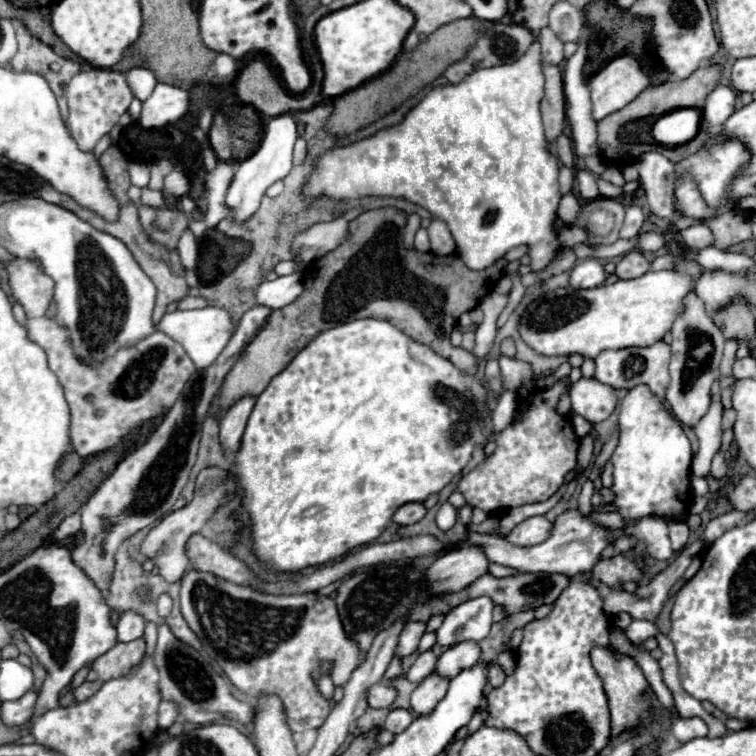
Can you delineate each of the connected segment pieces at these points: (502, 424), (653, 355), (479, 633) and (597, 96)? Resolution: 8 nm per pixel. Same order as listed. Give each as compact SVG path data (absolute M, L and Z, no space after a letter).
M504 390L504 394L500 396L494 412L492 412L492 420L494 420L494 428L506 428L512 422L512 416L516 414L518 408L518 394L512 390Z
M658 342L654 346L648 348L624 348L624 350L604 350L596 360L596 372L594 378L614 386L614 388L634 388L638 384L646 384L650 386L650 390L664 398L666 394L666 384L670 382L670 374L668 374L668 362L670 362L670 346L666 342Z
M480 596L478 600L468 600L448 612L442 626L436 630L436 642L444 648L450 648L462 640L484 640L490 634L494 604Z
M624 54L614 58L590 80L594 118L602 120L608 114L624 108L648 86L650 76L644 72L638 56Z

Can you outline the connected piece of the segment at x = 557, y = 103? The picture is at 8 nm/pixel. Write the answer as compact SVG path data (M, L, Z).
M542 62L542 72L546 78L546 84L544 84L544 98L540 102L540 110L542 110L546 138L548 142L552 142L562 134L562 128L564 128L564 118L566 118L564 86L562 86L562 72L558 66Z

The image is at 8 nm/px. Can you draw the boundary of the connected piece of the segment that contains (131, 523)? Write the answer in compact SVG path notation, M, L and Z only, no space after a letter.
M254 306L240 318L240 324L234 336L230 338L222 354L216 358L216 362L210 368L194 372L182 396L178 398L174 408L168 412L164 422L146 440L146 444L132 450L84 504L84 514L82 514L84 540L72 550L72 560L76 566L80 566L86 572L90 580L94 580L94 584L100 590L110 586L116 548L138 530L154 524L164 514L172 512L172 506L178 500L182 488L186 486L190 470L196 462L202 422L208 416L210 404L214 396L218 394L224 382L224 376L234 366L234 362L244 352L244 348L250 344L250 340L262 330L270 314L272 314L272 308Z

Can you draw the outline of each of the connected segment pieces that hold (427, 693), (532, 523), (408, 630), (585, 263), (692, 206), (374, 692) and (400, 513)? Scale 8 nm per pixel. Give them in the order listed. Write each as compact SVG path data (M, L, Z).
M432 672L430 676L426 676L418 688L412 692L410 704L412 710L418 714L430 714L434 710L434 706L446 696L448 690L448 678L440 676L438 672Z
M532 516L520 522L516 528L512 528L504 538L514 546L536 546L542 540L546 540L548 532L550 522L544 516Z
M418 622L406 624L402 634L400 634L400 638L398 638L398 646L394 650L394 656L396 658L406 658L406 656L414 654L416 648L418 648L420 638L424 634L424 628L426 628L426 624L418 624Z
M586 258L580 264L576 264L570 272L570 288L586 290L586 288L598 288L606 280L604 266L596 258Z
M684 174L680 184L676 186L676 214L678 216L690 216L696 220L708 220L716 216L716 208L710 208L706 200L702 198L698 184L690 174Z
M374 684L370 688L370 694L368 694L368 706L372 708L386 708L394 702L396 698L396 690L392 686L382 686L382 684Z
M410 502L410 504L404 504L396 510L394 514L394 522L400 524L400 526L408 526L408 524L416 524L418 520L422 520L422 516L426 514L426 508L418 502Z

